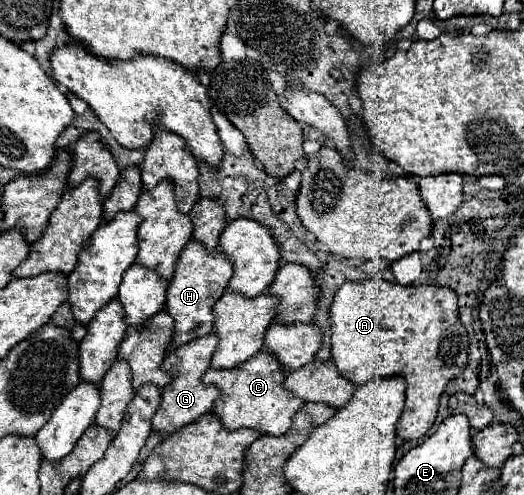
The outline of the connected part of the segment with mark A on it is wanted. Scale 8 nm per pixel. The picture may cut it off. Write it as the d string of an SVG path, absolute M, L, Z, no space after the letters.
M371 278L361 282L345 282L331 304L331 356L337 370L361 386L369 378L377 376L401 376L407 382L407 400L403 416L399 418L397 432L403 440L421 438L435 422L439 398L447 386L469 362L469 338L467 330L459 322L457 294L451 288L431 286L401 286L383 278Z

